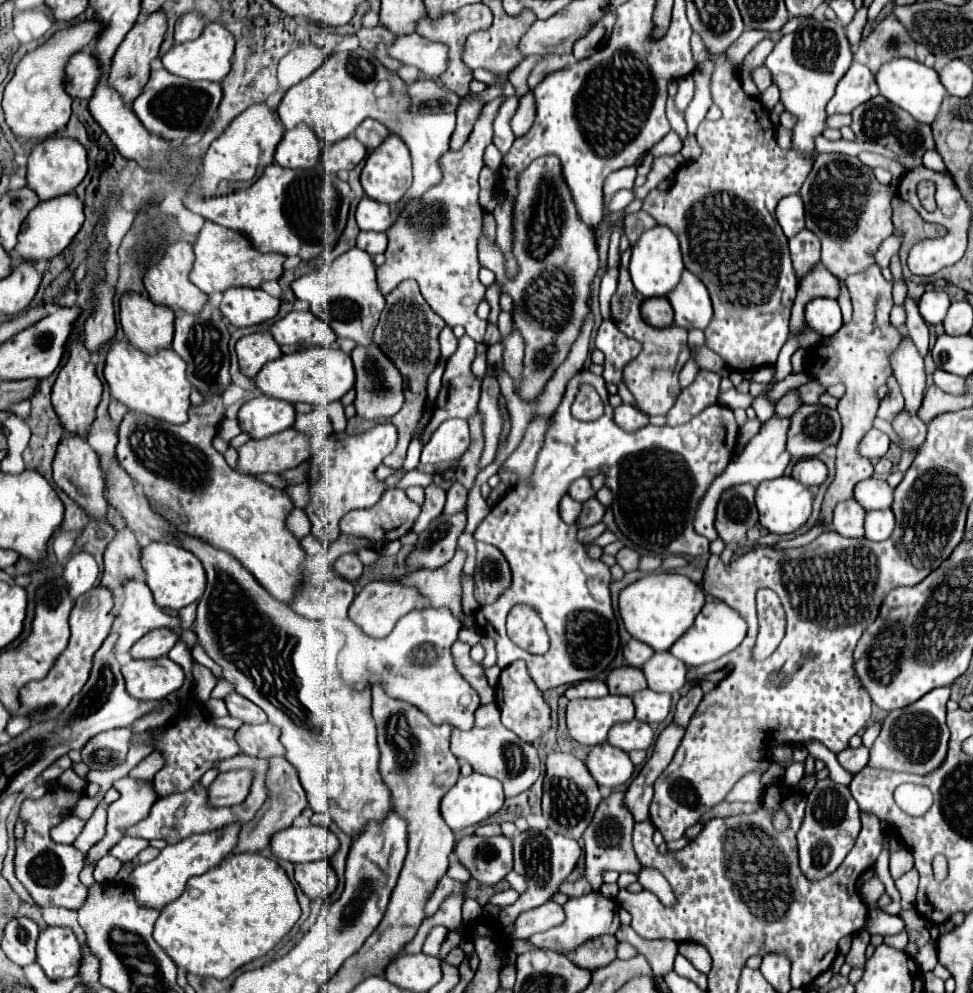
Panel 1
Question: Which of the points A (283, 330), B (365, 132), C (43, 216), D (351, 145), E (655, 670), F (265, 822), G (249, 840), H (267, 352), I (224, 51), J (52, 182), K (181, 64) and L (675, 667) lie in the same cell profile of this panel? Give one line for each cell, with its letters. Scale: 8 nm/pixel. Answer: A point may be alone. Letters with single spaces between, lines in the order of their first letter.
A
B
C
D
E L
F G
H
I K
J

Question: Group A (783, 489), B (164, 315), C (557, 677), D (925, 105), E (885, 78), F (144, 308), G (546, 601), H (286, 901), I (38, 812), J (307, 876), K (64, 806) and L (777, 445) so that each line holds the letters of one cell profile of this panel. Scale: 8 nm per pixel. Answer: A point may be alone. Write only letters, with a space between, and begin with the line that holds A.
A
B F
C G
D E
H
I K
J
L

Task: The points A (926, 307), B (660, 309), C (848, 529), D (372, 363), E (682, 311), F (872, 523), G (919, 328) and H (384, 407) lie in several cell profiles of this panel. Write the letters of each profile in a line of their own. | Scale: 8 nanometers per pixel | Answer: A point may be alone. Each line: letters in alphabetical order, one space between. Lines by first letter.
A
B
C
D H
E
F
G

